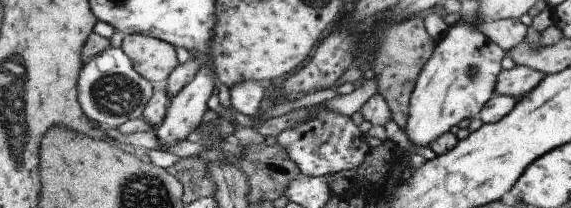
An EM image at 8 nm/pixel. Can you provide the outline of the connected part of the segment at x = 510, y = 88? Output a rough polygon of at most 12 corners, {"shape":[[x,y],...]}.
{"shape":[[515,65],[501,69],[493,96],[520,99],[544,74]]}

